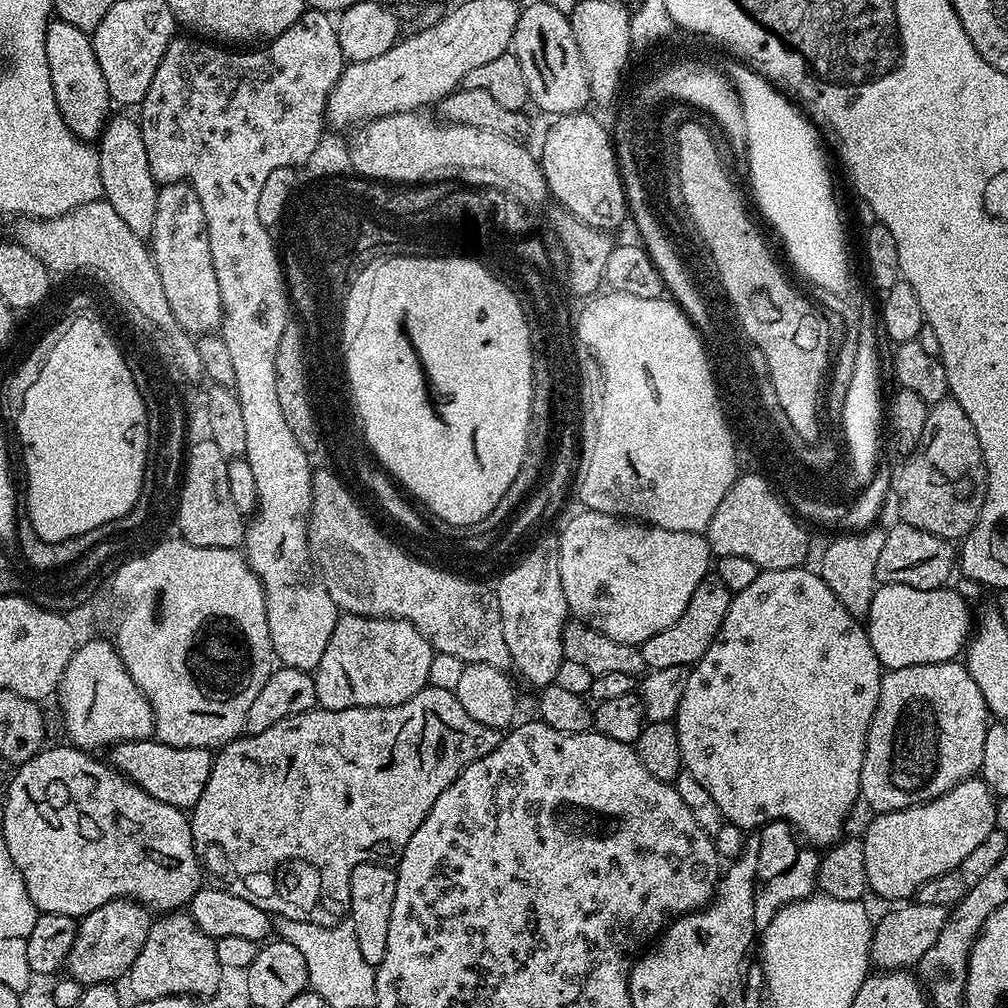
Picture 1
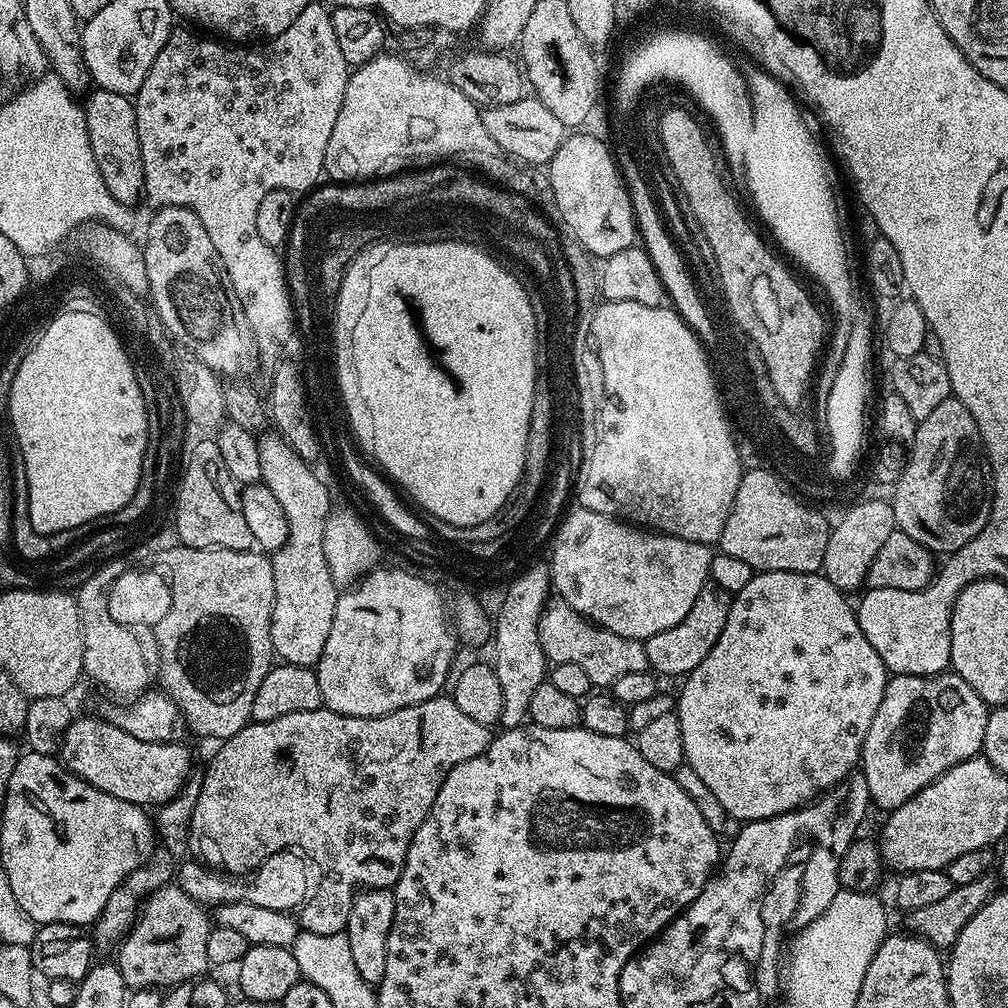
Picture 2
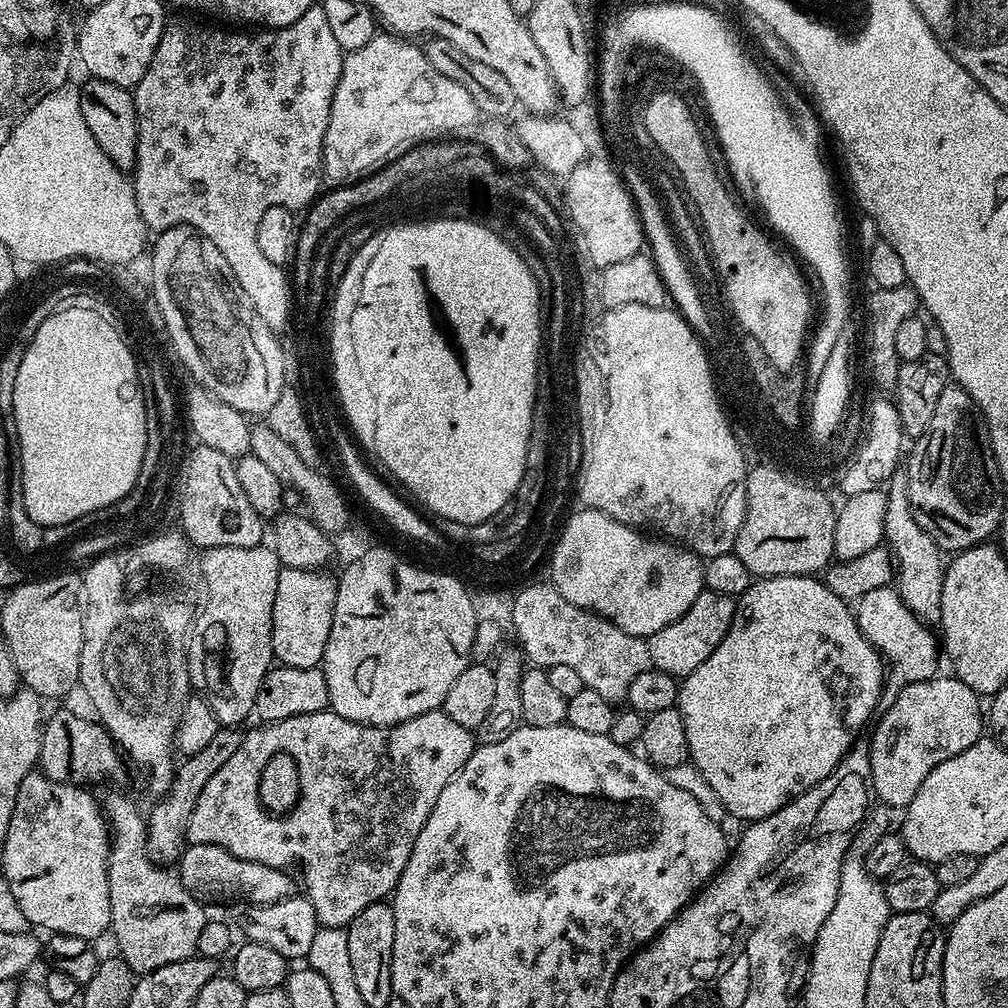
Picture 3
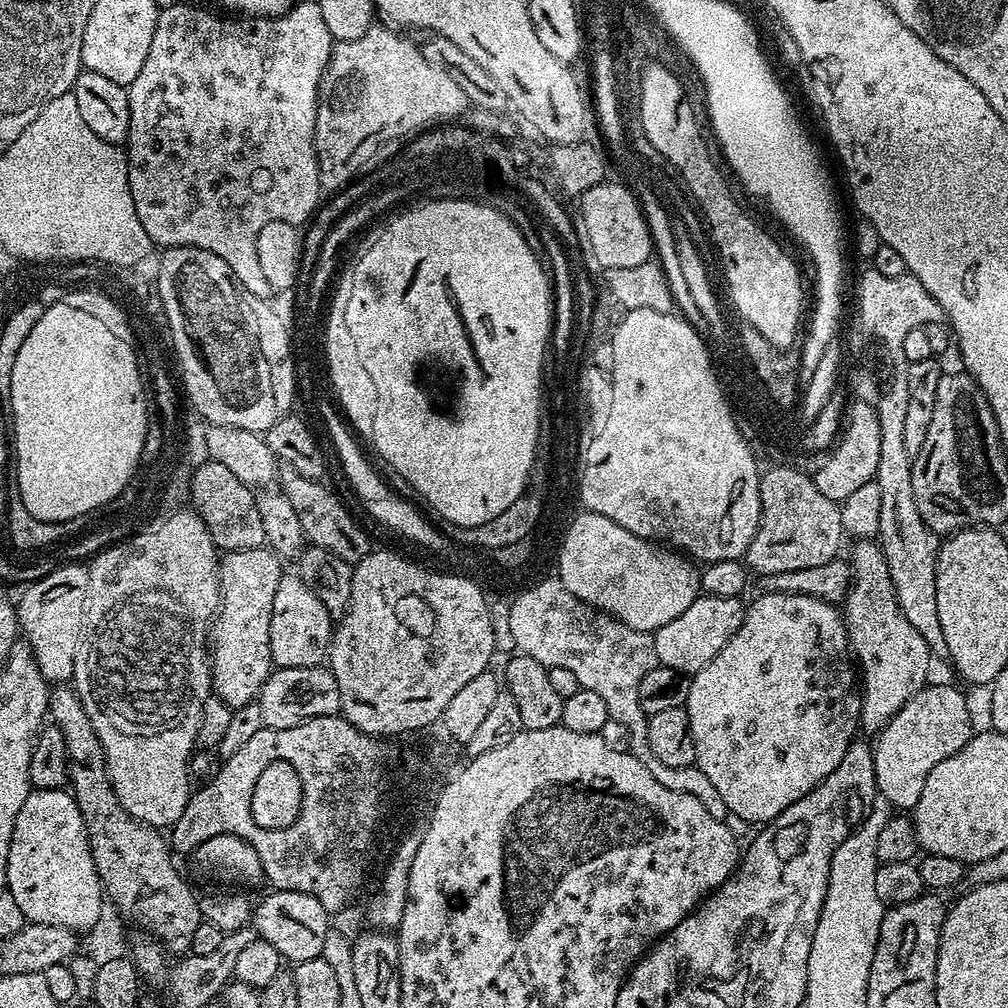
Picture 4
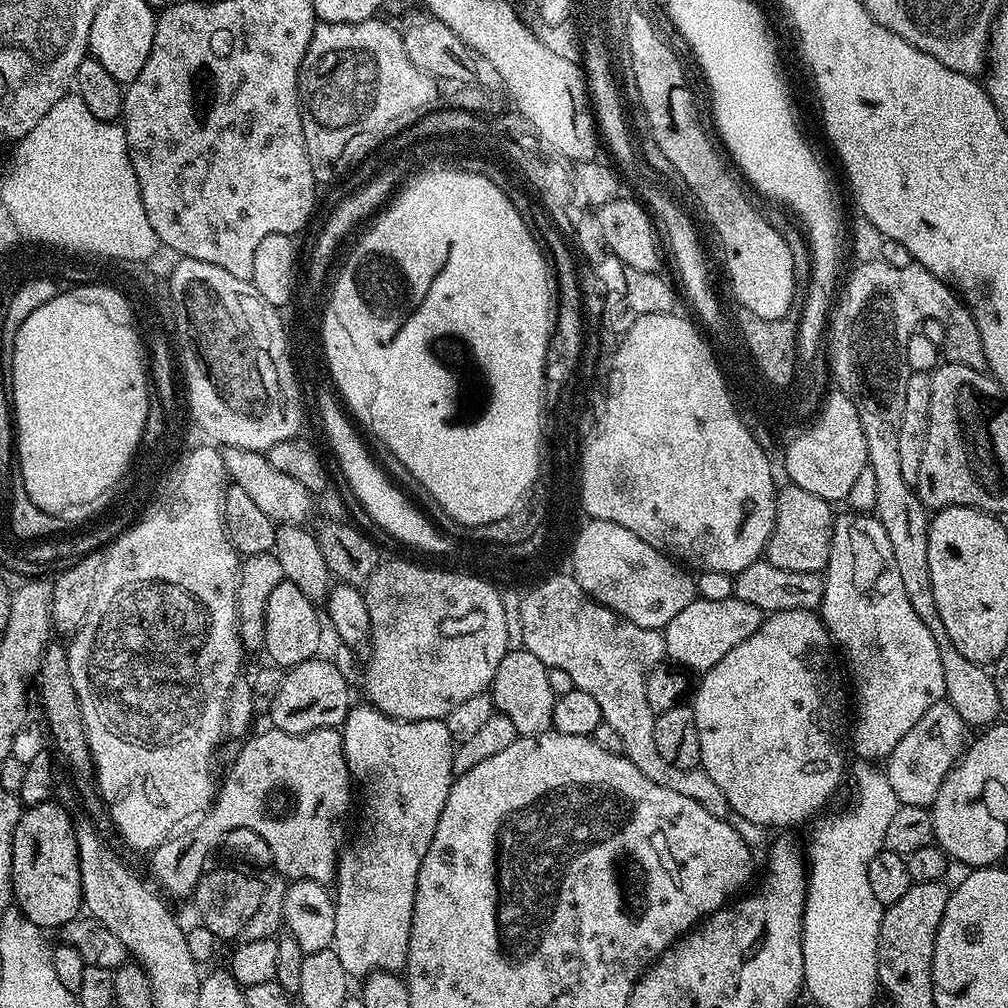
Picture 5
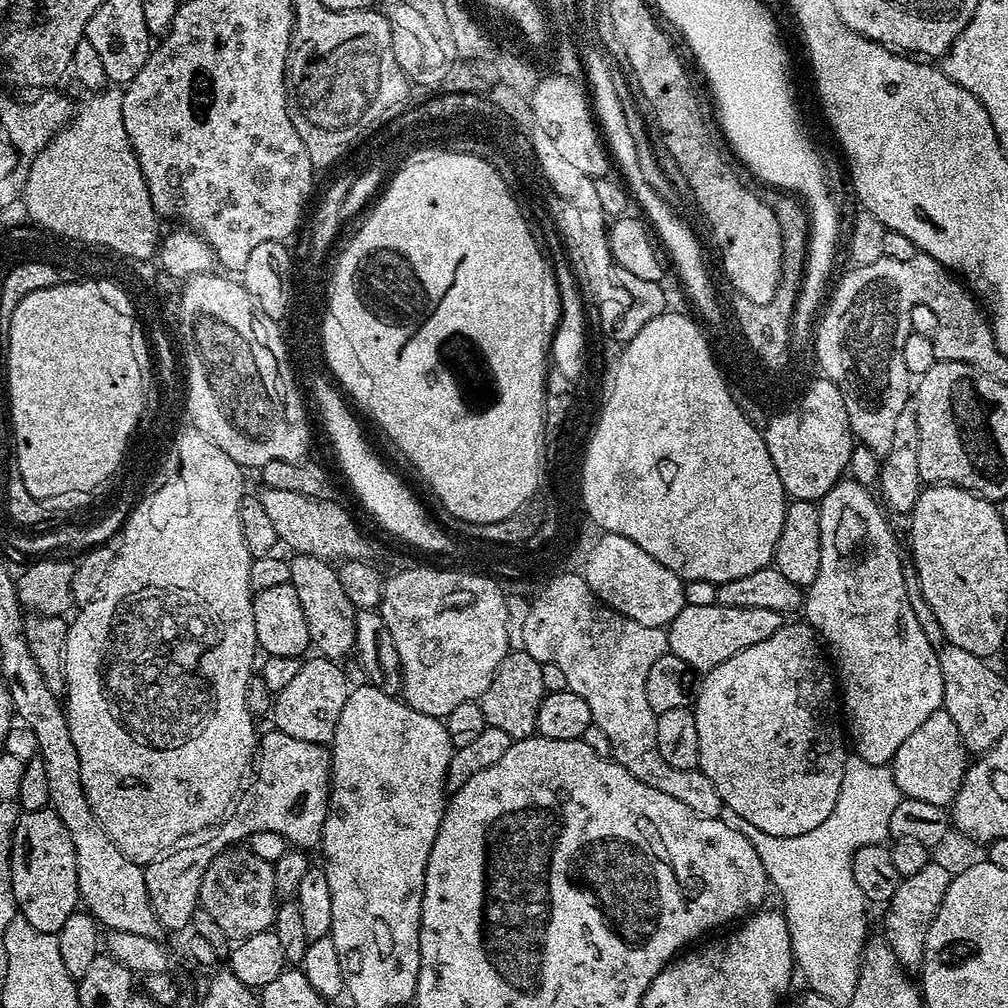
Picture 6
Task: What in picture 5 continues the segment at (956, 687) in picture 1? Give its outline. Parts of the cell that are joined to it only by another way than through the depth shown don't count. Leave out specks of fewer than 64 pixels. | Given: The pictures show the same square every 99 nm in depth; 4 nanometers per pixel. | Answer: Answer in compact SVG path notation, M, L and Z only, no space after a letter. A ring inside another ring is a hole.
M947 702L936 703L907 730L886 759L888 781L901 804L928 808L934 802L946 774L961 759L966 748L964 719Z

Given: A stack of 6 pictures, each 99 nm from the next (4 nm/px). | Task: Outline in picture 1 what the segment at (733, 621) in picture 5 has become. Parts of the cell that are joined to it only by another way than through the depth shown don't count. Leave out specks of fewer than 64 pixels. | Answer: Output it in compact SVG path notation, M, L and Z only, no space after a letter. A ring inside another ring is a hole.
M710 574L701 582L698 590L694 590L694 598L690 598L690 606L686 606L682 618L678 618L674 626L654 634L654 638L646 638L646 642L639 645L645 669L680 667L684 670L699 662L710 642L714 642L732 597L733 593L728 591L728 587L715 574Z

